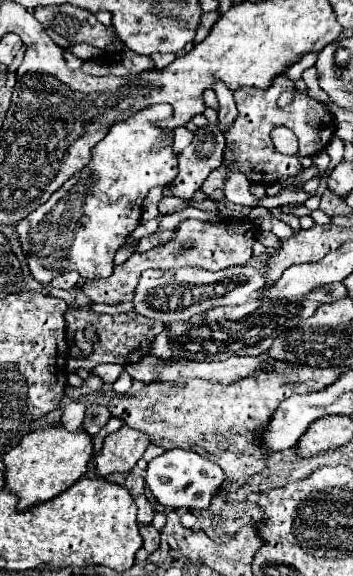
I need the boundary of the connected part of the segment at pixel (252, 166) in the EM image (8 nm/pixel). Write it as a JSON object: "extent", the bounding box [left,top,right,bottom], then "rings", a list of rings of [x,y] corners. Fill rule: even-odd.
{"extent":[201,75,335,201],"rings":[[[277,75],[273,79],[273,85],[267,87],[267,91],[259,91],[255,87],[243,87],[243,89],[235,91],[235,103],[237,103],[239,115],[233,121],[233,125],[229,127],[229,131],[223,133],[225,135],[223,163],[215,171],[211,171],[211,175],[201,185],[201,191],[209,199],[215,199],[215,201],[225,199],[223,187],[225,187],[225,179],[231,173],[243,173],[243,175],[247,175],[247,179],[251,183],[275,183],[281,179],[293,179],[297,173],[303,171],[303,167],[301,167],[303,157],[311,157],[315,153],[325,151],[325,147],[331,141],[333,131],[335,131],[335,119],[329,113],[329,109],[325,105],[317,103],[315,99],[311,99],[309,95],[299,95],[299,93],[293,95],[289,105],[277,107],[277,99],[283,91],[295,93],[293,81],[289,81],[285,75]],[[275,127],[287,127],[297,135],[297,139],[299,139],[297,155],[283,155],[273,147],[271,131]]]}

